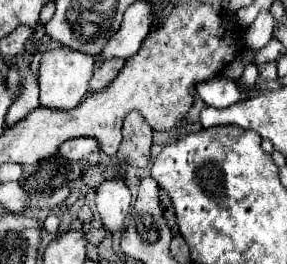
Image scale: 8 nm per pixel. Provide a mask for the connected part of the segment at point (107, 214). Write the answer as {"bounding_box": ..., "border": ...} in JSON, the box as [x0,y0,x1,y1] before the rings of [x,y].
{"bounding_box":[96,179,132,233],"border":[[[122,179],[104,181],[96,189],[96,211],[104,227],[112,233],[122,231],[126,227],[126,215],[130,213],[132,193]]]}

